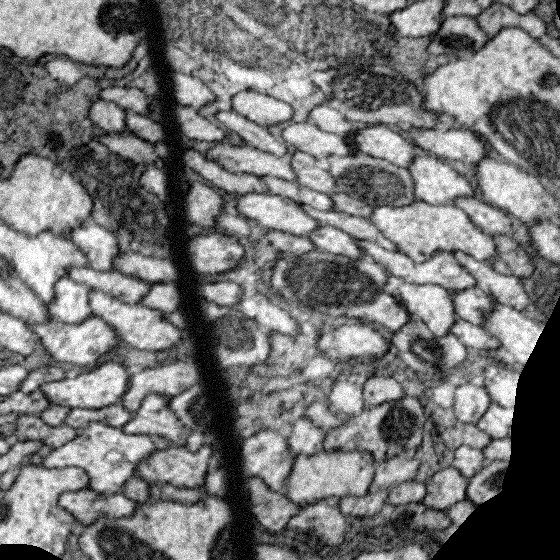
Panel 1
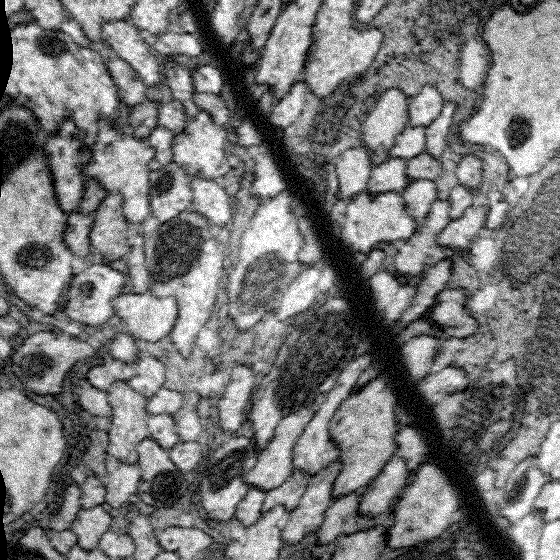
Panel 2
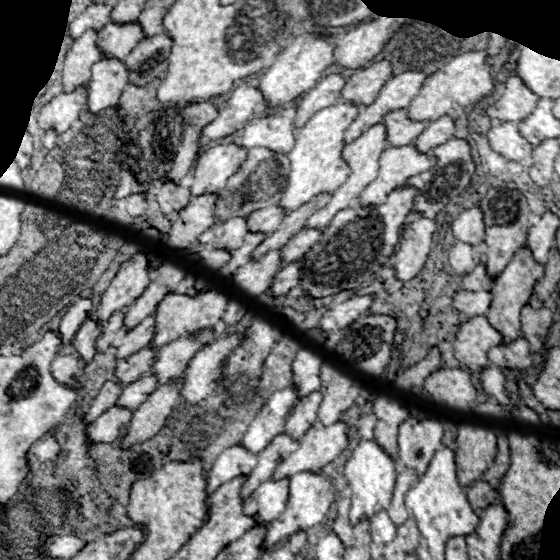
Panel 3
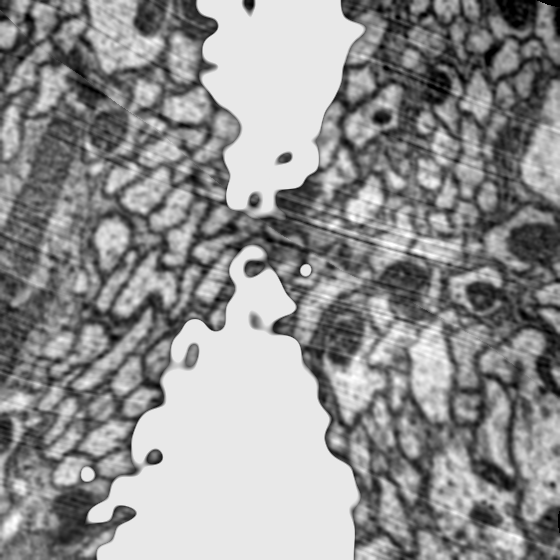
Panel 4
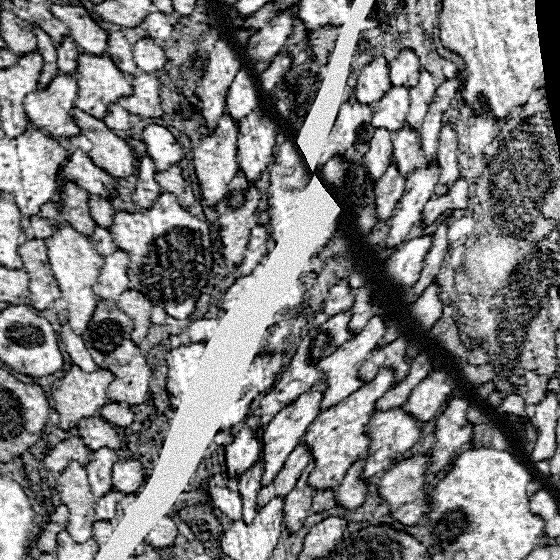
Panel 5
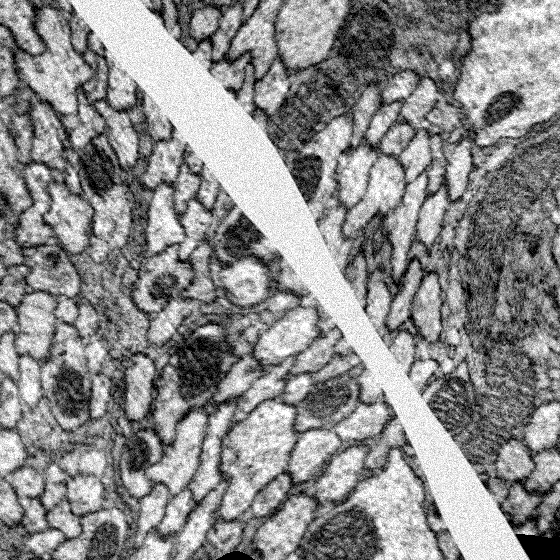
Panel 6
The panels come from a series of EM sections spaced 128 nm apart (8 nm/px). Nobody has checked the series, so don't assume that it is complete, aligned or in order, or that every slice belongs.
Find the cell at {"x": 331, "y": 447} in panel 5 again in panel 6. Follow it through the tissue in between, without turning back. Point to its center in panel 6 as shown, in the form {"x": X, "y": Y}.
{"x": 257, "y": 449}

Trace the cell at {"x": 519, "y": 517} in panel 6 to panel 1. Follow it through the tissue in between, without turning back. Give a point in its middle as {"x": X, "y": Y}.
{"x": 468, "y": 0}

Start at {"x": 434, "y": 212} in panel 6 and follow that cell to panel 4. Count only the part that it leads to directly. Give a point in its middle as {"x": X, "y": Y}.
{"x": 92, "y": 340}

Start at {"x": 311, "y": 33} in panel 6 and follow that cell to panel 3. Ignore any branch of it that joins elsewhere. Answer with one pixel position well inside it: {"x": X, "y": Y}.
{"x": 172, "y": 503}

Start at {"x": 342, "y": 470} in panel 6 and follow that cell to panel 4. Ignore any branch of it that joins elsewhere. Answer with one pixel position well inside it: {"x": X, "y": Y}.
{"x": 146, "y": 90}

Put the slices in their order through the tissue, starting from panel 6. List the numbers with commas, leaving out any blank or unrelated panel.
6, 1, 3, 2, 4, 5

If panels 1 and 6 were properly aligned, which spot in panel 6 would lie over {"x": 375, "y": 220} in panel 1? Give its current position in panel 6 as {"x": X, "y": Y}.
{"x": 279, "y": 395}

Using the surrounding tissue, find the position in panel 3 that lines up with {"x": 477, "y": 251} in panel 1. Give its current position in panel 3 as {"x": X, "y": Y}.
{"x": 362, "y": 104}

